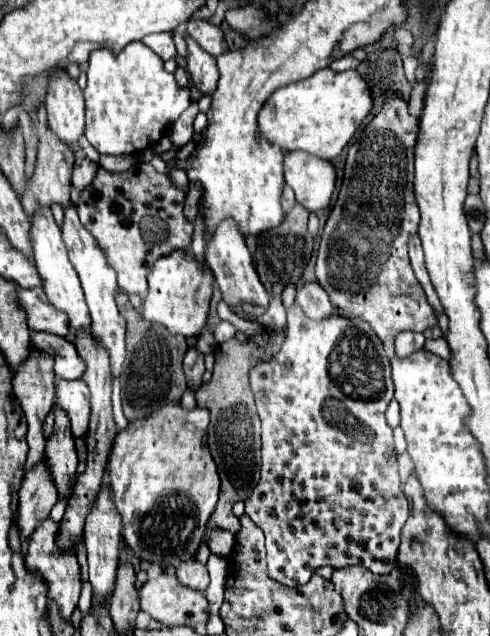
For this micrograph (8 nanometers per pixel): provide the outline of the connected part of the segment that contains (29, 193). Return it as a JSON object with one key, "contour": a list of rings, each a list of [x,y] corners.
{"contour":[[[45,129],[39,135],[39,143],[37,143],[37,163],[35,163],[35,171],[33,171],[31,179],[27,181],[25,195],[21,197],[21,203],[23,203],[25,211],[27,211],[27,215],[31,215],[37,207],[43,207],[43,205],[47,205],[47,207],[53,205],[53,203],[59,203],[63,207],[69,205],[73,163],[75,163],[75,157],[73,157],[71,147],[65,147],[65,143],[61,143],[53,135],[53,131]]]}

